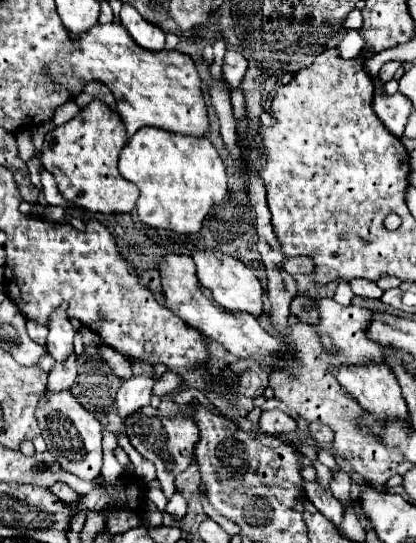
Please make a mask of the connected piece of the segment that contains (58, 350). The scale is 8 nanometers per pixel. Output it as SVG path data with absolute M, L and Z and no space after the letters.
M58 307L48 317L48 337L46 337L46 349L56 361L66 361L72 353L72 339L74 339L74 327L68 321L66 309Z

